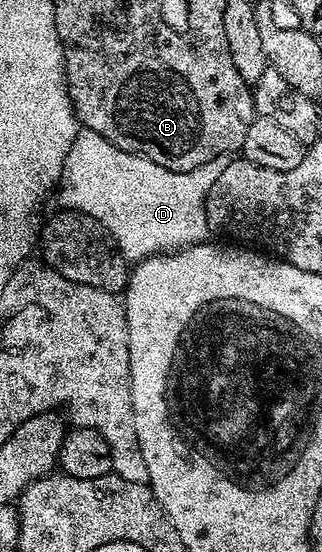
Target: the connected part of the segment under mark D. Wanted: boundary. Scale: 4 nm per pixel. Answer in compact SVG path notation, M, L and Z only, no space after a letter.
M80 130L72 142L72 150L68 150L68 158L64 158L64 170L56 185L56 197L63 209L83 212L100 222L118 248L125 248L129 256L146 259L148 256L169 254L180 248L189 248L192 244L203 243L211 235L206 221L206 199L208 190L212 190L212 182L220 178L227 162L227 157L218 156L191 172L173 172L164 166L156 166L156 162L148 158L112 146L112 142L100 138L100 134Z

